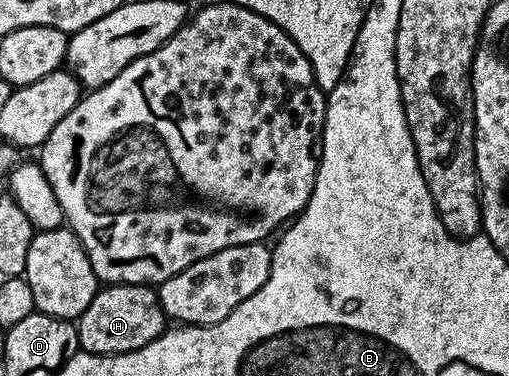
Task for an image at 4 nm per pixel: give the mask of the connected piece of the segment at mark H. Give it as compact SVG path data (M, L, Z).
M106 284L92 304L76 319L78 344L83 354L127 354L144 348L167 329L168 319L154 286Z

